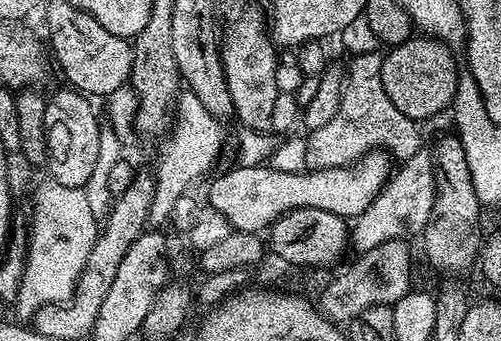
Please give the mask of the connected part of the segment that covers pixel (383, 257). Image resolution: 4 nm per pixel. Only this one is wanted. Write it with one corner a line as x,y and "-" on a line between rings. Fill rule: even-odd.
403,240
388,241
376,249
361,252
351,267
346,267
326,288
322,296
316,299
323,315
335,325
349,324
364,309
372,305
393,307
400,297
412,290
410,283
410,251

